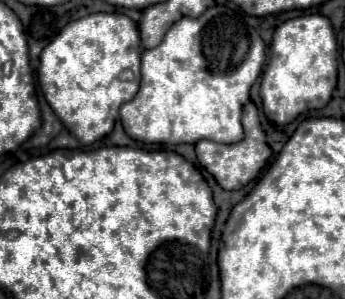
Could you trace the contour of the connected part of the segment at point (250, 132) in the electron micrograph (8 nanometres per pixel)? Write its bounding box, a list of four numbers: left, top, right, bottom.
[196,102,270,190]

